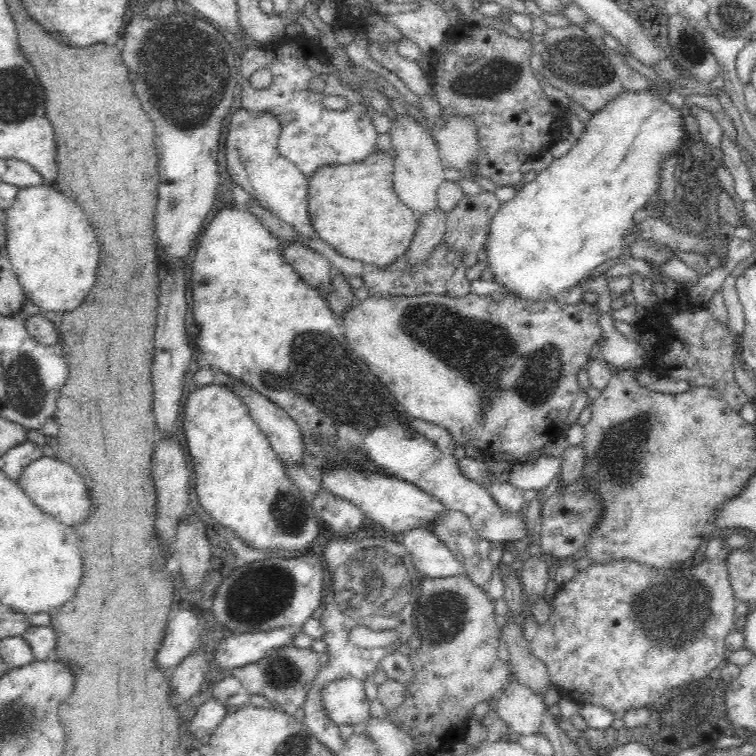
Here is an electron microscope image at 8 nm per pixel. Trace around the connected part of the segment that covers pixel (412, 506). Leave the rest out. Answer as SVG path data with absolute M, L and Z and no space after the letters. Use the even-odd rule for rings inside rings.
M336 469L334 473L328 473L322 478L325 490L332 495L351 502L358 510L362 511L369 522L372 522L373 531L388 531L392 534L402 534L414 529L428 529L435 532L435 528L446 518L451 516L450 510L443 502L436 500L433 496L426 494L416 486L396 479L394 477L376 476L368 473L360 473L348 469Z

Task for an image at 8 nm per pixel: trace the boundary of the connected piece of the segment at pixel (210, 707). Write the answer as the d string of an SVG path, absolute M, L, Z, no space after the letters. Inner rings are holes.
M206 700L200 704L193 718L189 730L199 739L207 739L211 732L224 720L224 717L232 710L228 707L227 700Z

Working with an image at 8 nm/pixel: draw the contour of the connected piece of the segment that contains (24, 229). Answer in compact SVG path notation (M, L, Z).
M49 186L21 188L15 202L5 210L7 218L4 257L6 264L15 272L22 289L38 308L67 313L83 304L88 292L94 288L98 270L98 242L80 206L68 200L64 193Z

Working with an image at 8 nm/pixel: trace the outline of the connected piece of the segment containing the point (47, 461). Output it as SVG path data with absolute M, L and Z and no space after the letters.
M42 455L40 458L32 460L28 466L24 466L24 470L16 478L16 482L32 499L32 502L42 509L44 514L50 515L58 522L66 525L76 524L88 513L90 498L88 498L87 486L81 474L73 466L55 456Z

